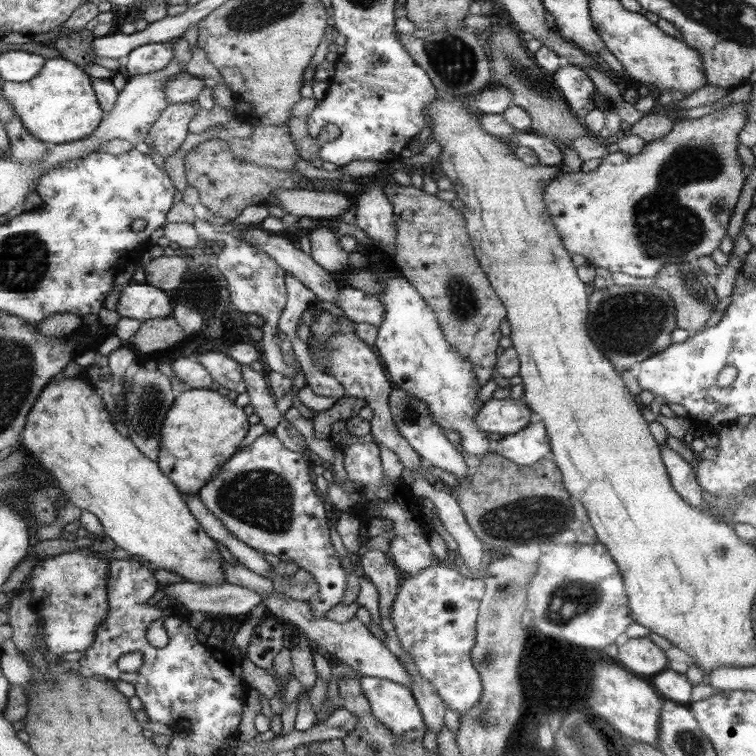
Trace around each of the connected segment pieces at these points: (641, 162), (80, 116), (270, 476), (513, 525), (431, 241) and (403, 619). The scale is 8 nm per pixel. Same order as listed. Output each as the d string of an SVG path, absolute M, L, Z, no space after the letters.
M749 97L748 100L744 100L742 102L730 103L728 106L724 106L724 108L718 108L718 110L714 110L714 112L710 112L709 114L706 114L698 119L681 120L672 127L672 130L670 130L666 136L663 136L662 138L659 138L655 141L647 142L644 145L644 148L638 154L628 155L627 153L623 152L607 153L601 158L601 163L594 171L585 172L582 171L582 169L578 170L578 172L572 173L562 173L561 171L559 175L556 175L556 178L552 179L552 182L548 183L547 190L545 192L545 201L547 202L547 208L551 212L551 220L554 222L555 228L559 230L559 236L567 246L568 252L570 252L572 255L583 256L585 259L587 259L587 263L592 267L603 268L609 270L611 273L622 272L636 278L655 278L655 276L659 275L659 273L664 269L666 263L696 263L697 259L699 258L711 257L711 253L720 247L720 243L722 242L724 236L727 235L727 226L729 224L730 217L732 216L734 207L738 202L740 193L742 193L742 189L747 187L748 174L743 171L743 164L736 150L738 150L739 144L738 134L740 130L742 130L742 128L748 124L748 109L746 108L750 106L750 100L752 100L752 97Z
M64 56L48 58L36 78L25 83L5 81L4 98L14 106L16 114L34 138L55 144L87 139L102 122L102 108L95 94L93 78Z
M265 432L250 445L236 452L220 469L211 482L197 492L207 510L231 530L234 536L244 541L244 544L266 554L274 554L282 561L293 561L300 569L313 576L319 586L319 594L309 601L310 610L314 616L325 618L326 612L341 602L347 594L349 581L346 572L340 564L340 559L328 536L328 512L326 503L322 502L314 490L316 486L310 482L310 468L304 462L300 452L288 450L275 434Z
M492 452L492 456L481 458L473 476L447 491L458 500L466 522L484 542L487 551L497 556L510 554L513 545L516 548L518 544L551 542L556 534L574 527L571 493L563 482L562 470L553 459L524 466Z
M395 181L383 189L392 203L397 229L393 247L395 267L400 268L401 274L436 312L447 340L471 362L480 384L485 385L492 379L492 371L498 364L496 350L502 339L498 326L504 320L507 308L475 256L466 217L458 204L444 201L413 185L405 186Z
M432 565L410 575L398 587L390 605L390 620L394 622L398 640L404 652L412 658L418 672L430 680L445 709L464 717L480 702L483 679L470 656L476 644L478 606L482 606L484 580L466 578L446 566Z

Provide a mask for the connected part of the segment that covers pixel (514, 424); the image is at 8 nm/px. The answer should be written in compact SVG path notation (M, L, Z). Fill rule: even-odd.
M512 398L488 399L477 416L479 428L484 432L507 435L522 430L531 420L531 410L520 400Z

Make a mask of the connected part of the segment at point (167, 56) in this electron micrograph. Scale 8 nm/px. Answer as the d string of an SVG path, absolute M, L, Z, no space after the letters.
M154 43L146 44L132 50L128 54L128 63L126 70L131 76L138 74L152 74L158 70L164 70L170 60L172 60L173 44L168 43Z

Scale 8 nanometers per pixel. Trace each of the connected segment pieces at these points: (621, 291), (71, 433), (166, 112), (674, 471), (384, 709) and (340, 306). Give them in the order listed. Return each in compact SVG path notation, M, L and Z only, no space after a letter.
M609 283L602 290L594 288L590 294L590 318L586 322L588 335L596 347L616 366L616 370L629 371L672 344L672 330L676 328L674 304L668 292L655 286L616 286Z
M63 373L57 375L48 386L44 387L42 394L36 399L35 406L31 408L31 412L27 418L27 424L23 430L24 440L22 443L23 448L29 453L30 457L34 457L37 462L47 469L52 480L64 490L67 499L82 511L90 512L94 514L98 520L102 523L105 536L109 536L115 543L116 547L126 550L132 558L136 558L146 563L153 570L159 568L168 569L176 572L180 576L186 578L186 580L194 581L195 583L202 583L206 585L220 585L226 583L226 576L224 576L224 568L220 572L220 564L216 562L220 558L218 554L218 548L216 548L216 542L211 536L208 536L207 531L196 520L194 514L191 513L190 506L187 504L186 497L183 496L182 490L166 473L159 467L156 461L144 455L140 452L139 447L132 439L124 438L122 434L118 434L114 422L110 420L108 416L108 410L104 406L103 397L98 395L94 385L90 381L81 375L75 378L68 378Z
M180 102L180 104L168 105L161 112L158 120L152 123L143 147L146 148L150 144L162 158L172 156L184 142L188 124L195 118L196 113L201 111L198 103Z
M662 444L660 448L662 448L663 461L676 492L683 497L687 504L701 509L704 494L702 494L702 487L698 484L695 467L668 444Z
M376 676L360 679L364 696L369 701L371 714L384 724L395 736L406 737L410 741L422 741L426 734L426 726L412 691L404 684L386 680Z
M343 286L338 292L337 310L342 310L345 316L355 323L368 322L380 326L384 319L384 306L376 295L367 294L362 290Z

